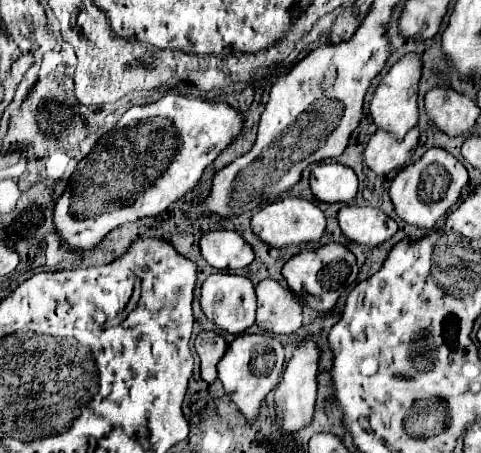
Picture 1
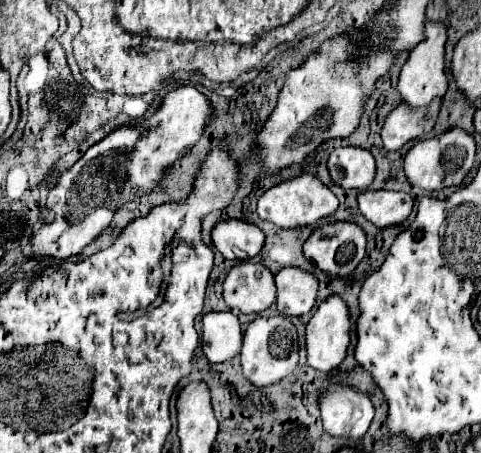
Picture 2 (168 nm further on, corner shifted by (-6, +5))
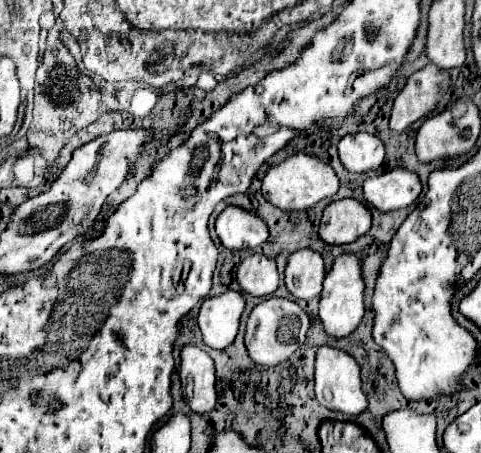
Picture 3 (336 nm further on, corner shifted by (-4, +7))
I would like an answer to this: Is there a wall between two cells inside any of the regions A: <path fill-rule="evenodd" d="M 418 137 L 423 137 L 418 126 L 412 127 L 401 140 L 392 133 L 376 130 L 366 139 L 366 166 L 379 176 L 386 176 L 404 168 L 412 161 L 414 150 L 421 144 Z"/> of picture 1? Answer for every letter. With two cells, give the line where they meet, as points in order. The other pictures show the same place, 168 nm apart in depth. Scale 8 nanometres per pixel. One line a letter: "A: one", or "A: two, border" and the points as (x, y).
A: one

